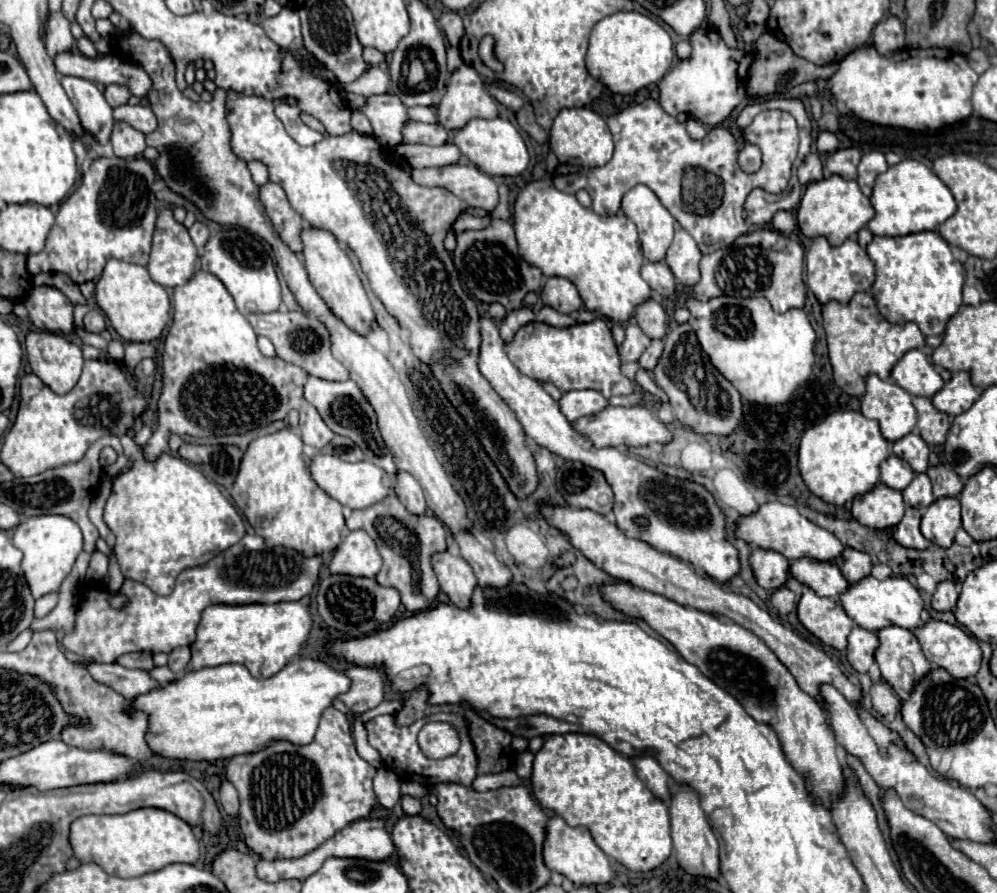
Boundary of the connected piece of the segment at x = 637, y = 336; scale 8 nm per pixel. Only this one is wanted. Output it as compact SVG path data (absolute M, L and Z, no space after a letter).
M630 321L624 331L626 331L626 337L624 337L622 345L618 347L620 361L622 361L622 363L638 361L640 355L644 353L644 349L650 345L650 339L648 339L648 335L644 335L644 333L640 331L640 327L636 327L634 321Z

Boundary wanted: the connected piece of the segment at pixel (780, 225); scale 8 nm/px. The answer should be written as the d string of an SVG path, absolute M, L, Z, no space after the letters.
M776 211L776 215L770 219L770 225L772 225L772 229L776 229L780 233L790 235L796 227L796 221L794 221L792 211Z

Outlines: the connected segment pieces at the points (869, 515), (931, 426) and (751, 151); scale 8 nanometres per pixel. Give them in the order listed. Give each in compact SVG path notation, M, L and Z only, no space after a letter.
M878 483L874 491L852 501L852 515L858 523L872 529L896 527L904 515L902 493Z
M914 397L912 399L918 411L918 433L930 445L940 445L946 439L950 429L950 419L946 413L938 411L928 397Z
M742 147L738 153L738 165L760 165L758 147Z

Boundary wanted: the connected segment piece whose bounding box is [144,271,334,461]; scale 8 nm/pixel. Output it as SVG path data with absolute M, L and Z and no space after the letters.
M198 271L186 285L182 287L176 287L174 289L174 297L172 297L172 303L174 303L174 317L172 317L172 325L168 329L168 335L166 335L166 343L164 343L164 391L160 395L160 401L158 401L158 429L154 431L154 435L150 437L148 445L144 447L144 453L146 453L146 459L156 459L160 457L160 453L168 447L168 437L172 433L176 435L194 435L194 437L220 437L220 435L242 435L246 433L248 429L256 429L256 427L264 427L264 425L270 425L274 421L280 421L280 419L286 419L288 411L290 409L296 409L300 413L300 435L302 435L302 441L310 447L316 447L316 449L322 449L326 447L332 439L334 439L334 433L328 429L328 425L322 421L322 417L318 415L318 411L304 399L302 395L302 389L304 389L304 383L308 381L308 373L302 369L302 367L296 367L292 363L286 363L278 357L264 357L260 353L260 349L256 347L256 333L252 329L252 325L248 323L248 319L236 309L236 305L232 303L232 295L228 295L228 289L224 287L224 283L220 283L220 279L216 279L212 273L206 273L206 271Z

